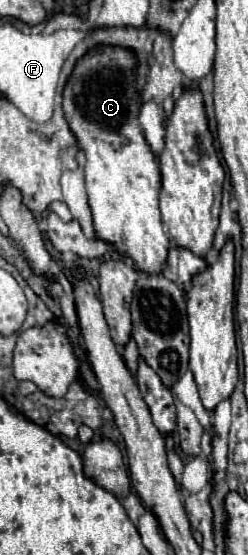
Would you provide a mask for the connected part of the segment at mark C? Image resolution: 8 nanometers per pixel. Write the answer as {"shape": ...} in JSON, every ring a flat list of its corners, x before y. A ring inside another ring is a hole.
{"shape":[[99,44,81,56,63,90,65,120,85,152,85,186,95,232,121,254,131,256,145,272,161,272,169,238,159,214,159,160,139,124,141,96,137,88,139,58,133,50]]}

